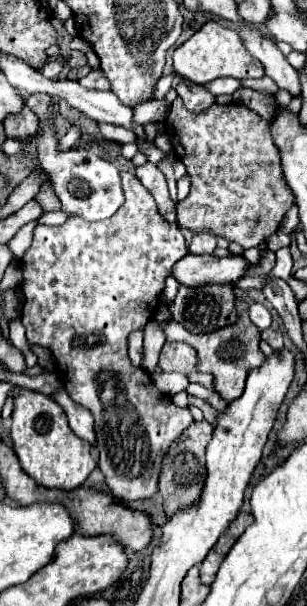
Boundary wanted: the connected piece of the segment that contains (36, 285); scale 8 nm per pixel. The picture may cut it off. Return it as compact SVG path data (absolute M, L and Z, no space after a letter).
M121 173L121 183L123 183L123 191L125 191L125 203L123 207L109 219L103 221L95 221L95 223L87 223L85 219L79 219L77 215L67 215L67 221L63 225L39 225L33 231L33 245L27 249L27 253L21 259L21 271L23 271L23 283L21 283L21 293L23 293L23 311L21 311L21 321L27 329L27 341L35 343L35 345L45 345L57 363L57 373L59 379L65 385L65 391L71 395L71 399L83 407L87 407L93 417L95 417L95 433L97 433L97 449L101 453L99 457L99 469L105 475L107 487L111 489L111 493L117 499L123 501L139 501L139 499L153 499L157 495L157 481L159 481L159 471L161 471L161 461L167 453L167 449L171 447L173 441L179 439L179 435L183 435L183 431L191 425L193 415L191 411L185 407L177 407L169 395L161 393L155 389L153 381L149 379L149 375L141 369L141 367L133 367L129 363L127 357L127 335L135 329L143 329L143 325L151 319L153 311L157 309L159 303L159 293L165 287L165 277L171 275L171 267L183 257L187 255L187 245L185 245L185 237L181 235L179 227L175 223L167 223L163 219L163 215L159 215L157 205L153 195L139 183L139 179L135 177L135 173Z

